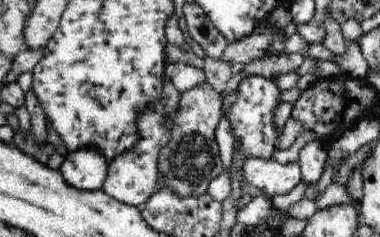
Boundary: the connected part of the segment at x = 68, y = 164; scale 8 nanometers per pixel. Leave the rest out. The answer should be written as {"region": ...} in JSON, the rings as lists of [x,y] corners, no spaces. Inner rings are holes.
{"region":[[[85,147],[68,152],[59,169],[69,185],[92,191],[102,188],[108,163],[95,147]]]}

